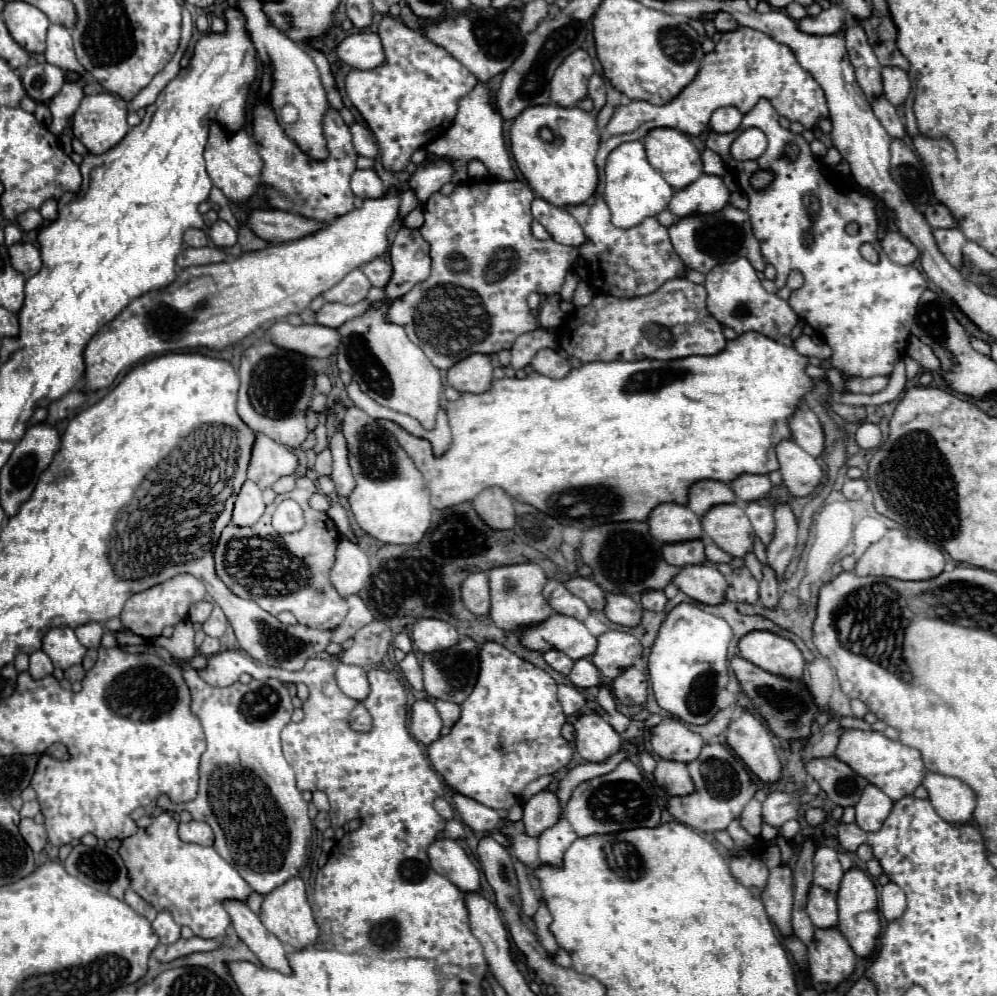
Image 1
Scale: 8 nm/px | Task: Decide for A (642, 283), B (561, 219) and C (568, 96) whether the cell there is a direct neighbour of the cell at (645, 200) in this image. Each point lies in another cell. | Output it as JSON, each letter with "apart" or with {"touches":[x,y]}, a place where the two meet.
{"A":{"touches":[611,216]},"B":"apart","C":"apart"}

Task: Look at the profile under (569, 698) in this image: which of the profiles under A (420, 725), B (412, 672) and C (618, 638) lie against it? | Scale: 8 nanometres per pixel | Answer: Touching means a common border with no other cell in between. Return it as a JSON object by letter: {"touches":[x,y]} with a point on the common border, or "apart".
{"A":"apart","B":"apart","C":"apart"}

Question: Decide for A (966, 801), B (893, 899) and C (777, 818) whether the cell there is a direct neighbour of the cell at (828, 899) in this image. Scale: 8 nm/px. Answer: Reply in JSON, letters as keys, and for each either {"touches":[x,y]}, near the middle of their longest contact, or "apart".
{"A":"apart","B":"apart","C":"apart"}

